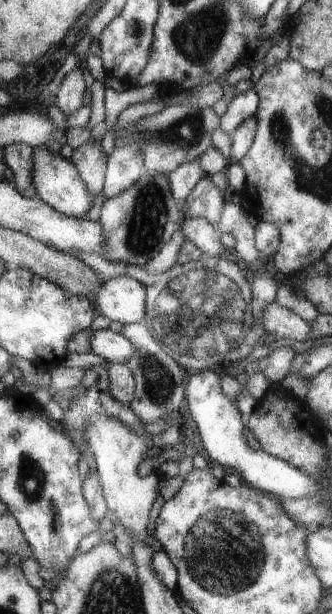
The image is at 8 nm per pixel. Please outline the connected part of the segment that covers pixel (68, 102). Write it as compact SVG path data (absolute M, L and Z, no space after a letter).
M82 67L73 68L64 76L60 86L57 87L55 105L66 117L72 114L74 110L78 110L80 106L83 106L82 98L84 98L87 87L82 77L84 71Z

